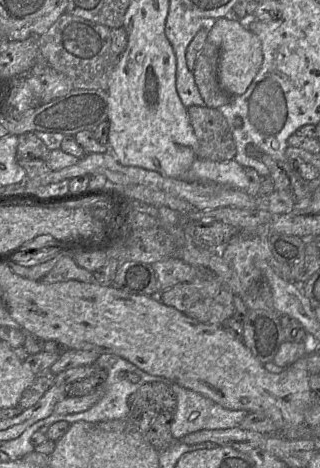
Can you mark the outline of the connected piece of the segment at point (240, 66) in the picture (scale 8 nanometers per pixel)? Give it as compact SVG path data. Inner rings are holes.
M219 18L208 31L207 41L216 45L220 51L218 63L218 82L231 96L245 93L263 62L263 52L259 38L237 20Z

